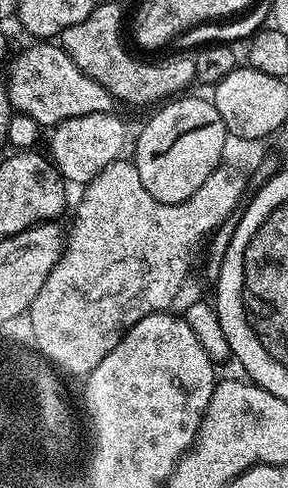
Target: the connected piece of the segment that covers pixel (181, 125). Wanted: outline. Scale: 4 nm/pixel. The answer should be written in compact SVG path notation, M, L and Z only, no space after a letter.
M183 95L164 102L151 119L142 127L135 143L133 162L140 174L141 185L154 200L163 204L183 203L205 183L210 173L222 164L225 145L229 142L227 126L221 120L221 113L210 98Z

